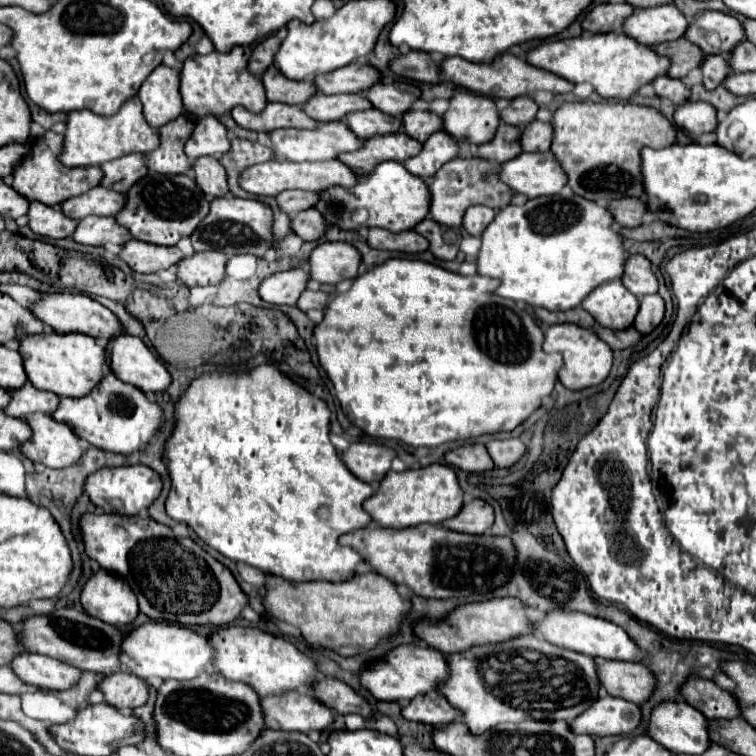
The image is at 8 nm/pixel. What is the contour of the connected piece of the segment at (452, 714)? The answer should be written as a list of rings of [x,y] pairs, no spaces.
[[[418,696],[414,704],[404,704],[402,716],[412,722],[424,724],[446,724],[460,718],[460,712],[448,704],[444,696]]]

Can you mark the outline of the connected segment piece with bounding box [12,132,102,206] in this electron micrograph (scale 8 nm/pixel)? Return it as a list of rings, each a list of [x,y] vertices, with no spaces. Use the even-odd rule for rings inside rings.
[[[46,132],[46,136],[36,138],[30,142],[28,156],[14,168],[12,174],[12,188],[26,196],[30,202],[38,200],[42,204],[60,206],[66,198],[80,196],[90,188],[102,182],[102,168],[100,166],[86,166],[86,168],[66,168],[58,164],[58,152],[62,152],[62,134]]]

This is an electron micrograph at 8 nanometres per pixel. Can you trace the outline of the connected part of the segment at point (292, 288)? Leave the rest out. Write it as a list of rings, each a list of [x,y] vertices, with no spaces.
[[[302,268],[272,274],[260,284],[260,298],[274,306],[296,306],[298,296],[306,290],[308,278],[310,274]]]

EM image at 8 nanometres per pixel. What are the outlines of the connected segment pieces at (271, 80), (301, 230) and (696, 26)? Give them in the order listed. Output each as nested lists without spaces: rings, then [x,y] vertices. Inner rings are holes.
[[[270,66],[264,76],[262,76],[264,88],[266,88],[266,98],[268,102],[286,102],[294,106],[302,106],[306,98],[316,94],[318,90],[314,88],[312,80],[290,80],[286,78],[276,66]]]
[[[310,208],[292,216],[292,228],[302,240],[322,240],[326,232],[326,220],[322,220],[316,208]]]
[[[704,12],[694,20],[686,32],[686,38],[698,44],[708,56],[730,54],[734,44],[744,40],[744,26],[736,16],[724,12]]]

